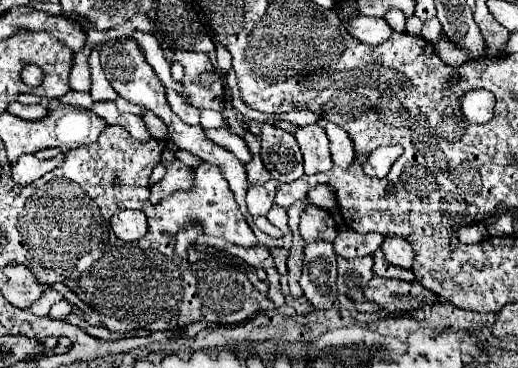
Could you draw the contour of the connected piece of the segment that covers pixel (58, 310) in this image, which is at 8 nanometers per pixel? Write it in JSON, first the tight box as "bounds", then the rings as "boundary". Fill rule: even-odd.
{"bounds":[50,299,70,319],"boundary":[[[66,299],[58,301],[58,303],[52,305],[52,309],[50,309],[50,317],[52,317],[52,319],[66,319],[68,313],[70,313],[70,303],[68,303]]]}

